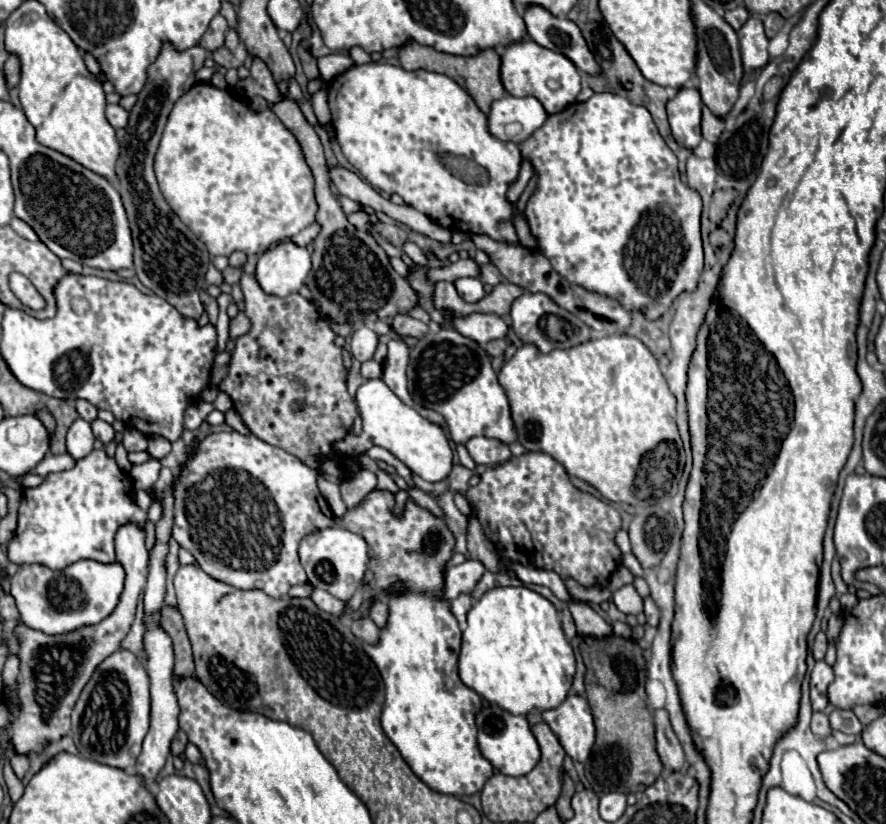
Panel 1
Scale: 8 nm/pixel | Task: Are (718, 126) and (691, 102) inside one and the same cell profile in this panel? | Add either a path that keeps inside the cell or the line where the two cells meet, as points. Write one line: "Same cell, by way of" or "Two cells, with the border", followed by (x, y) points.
Two cells, with the border (703, 105), (701, 131), (704, 142)

